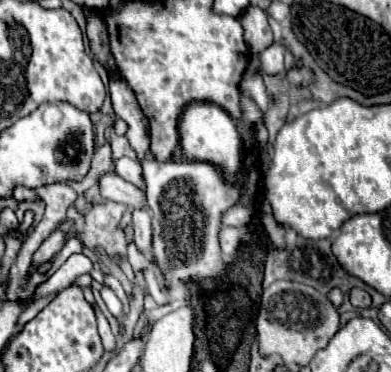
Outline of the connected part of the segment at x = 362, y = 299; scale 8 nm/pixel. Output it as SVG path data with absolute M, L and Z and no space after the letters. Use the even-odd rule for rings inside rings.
M353 289L353 291L349 293L349 299L351 299L351 305L357 307L357 309L367 309L367 307L371 305L371 297L369 297L369 293L363 291L363 289Z

